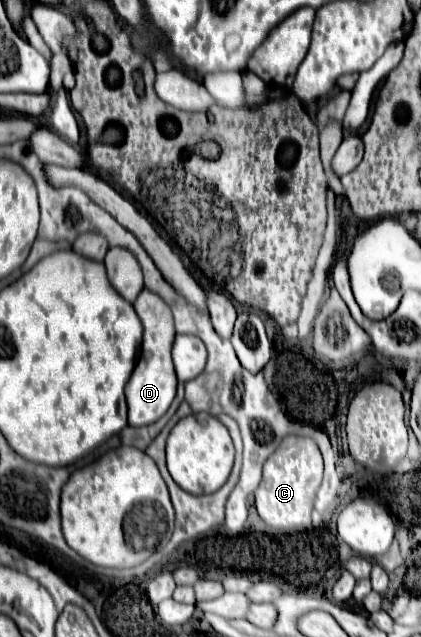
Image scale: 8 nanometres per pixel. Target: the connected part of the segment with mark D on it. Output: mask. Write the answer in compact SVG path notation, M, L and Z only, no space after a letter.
M144 289L138 299L134 301L134 311L138 313L142 327L144 327L144 341L140 359L136 369L126 385L126 401L128 401L128 425L130 427L144 427L156 423L170 407L176 395L176 373L170 357L170 349L174 343L174 321L170 307L156 295Z

